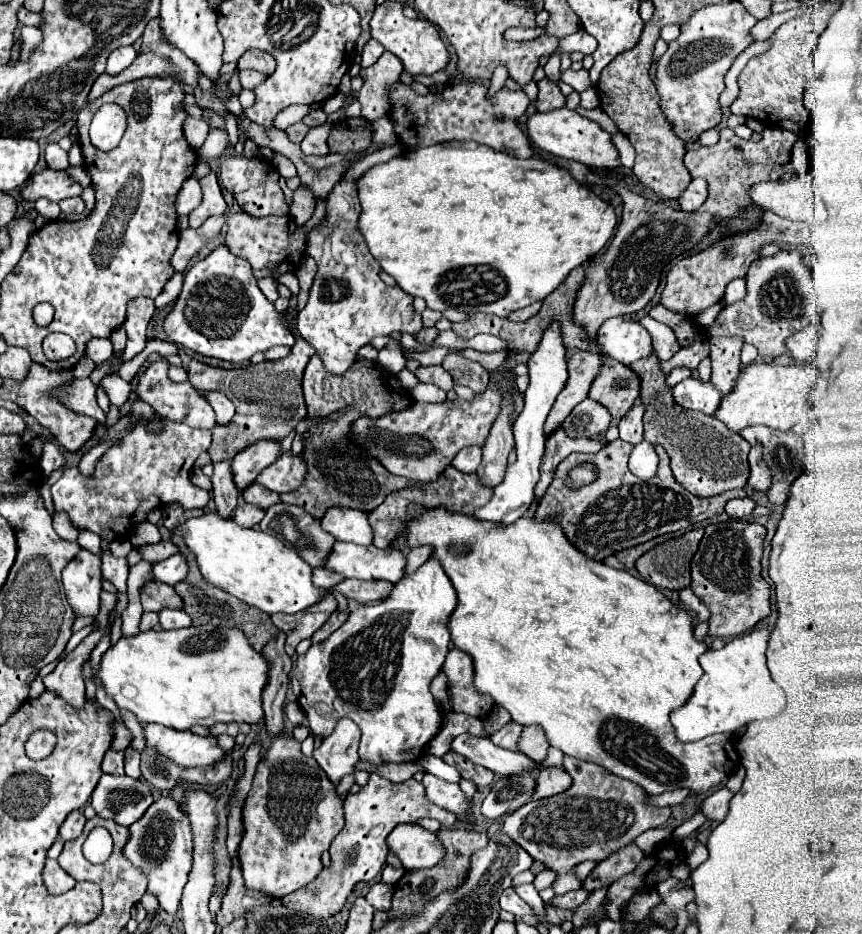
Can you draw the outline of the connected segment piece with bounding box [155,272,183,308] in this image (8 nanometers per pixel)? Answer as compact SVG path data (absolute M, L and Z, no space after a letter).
M175 272L175 274L167 280L163 292L155 298L155 306L157 306L157 308L163 308L163 306L175 302L177 296L179 296L179 292L181 292L181 286L183 286L183 274L181 274L181 272Z

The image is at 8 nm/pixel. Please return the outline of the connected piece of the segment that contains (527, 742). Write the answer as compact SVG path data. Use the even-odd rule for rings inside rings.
M527 726L523 728L519 748L523 750L523 754L531 756L535 762L541 762L547 756L547 750L551 748L551 744L547 742L547 736L541 726Z

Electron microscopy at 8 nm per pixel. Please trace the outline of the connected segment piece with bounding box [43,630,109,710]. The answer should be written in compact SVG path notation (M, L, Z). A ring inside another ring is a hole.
M97 630L91 632L73 652L69 652L59 664L57 668L47 674L43 678L43 684L47 690L51 690L53 694L59 694L59 698L67 700L71 706L75 708L83 708L85 706L85 684L83 684L83 674L81 674L81 666L87 660L89 652L95 648L95 644L99 642L101 636L109 634L109 630Z

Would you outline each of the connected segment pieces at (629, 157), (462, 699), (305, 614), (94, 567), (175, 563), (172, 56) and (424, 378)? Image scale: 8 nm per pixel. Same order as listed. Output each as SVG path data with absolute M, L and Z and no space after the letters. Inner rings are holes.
M619 132L619 134L612 136L612 142L619 152L619 158L622 167L632 169L634 166L636 153L630 140L625 135Z
M457 648L449 650L443 664L443 674L447 676L447 690L453 712L465 712L479 718L489 714L493 702L489 696L479 694L473 688L473 662L465 652Z
M325 592L323 598L319 602L315 602L315 606L309 606L307 610L301 610L299 614L273 614L271 616L273 624L281 632L287 634L285 652L295 660L297 644L305 638L311 638L335 610L337 610L335 596L331 592Z
M81 548L63 570L63 588L77 616L97 616L101 594L101 556Z
M173 554L167 560L153 562L151 574L153 574L153 580L175 586L177 582L181 582L187 576L187 562L181 554Z
M159 16L153 18L153 20L147 24L147 28L145 28L145 32L143 32L143 36L141 36L141 50L139 50L135 62L133 62L129 68L125 68L121 74L117 74L117 76L101 74L101 76L95 80L95 84L93 84L91 92L89 92L87 102L95 102L101 94L105 94L107 90L111 90L113 86L119 86L119 84L125 84L125 82L131 82L131 80L137 80L137 78L145 78L145 76L155 76L155 74L163 74L163 76L167 76L167 74L177 74L177 78L181 78L181 80L187 82L189 86L197 86L197 68L195 68L195 64L193 64L191 58L187 58L179 48L171 46L171 44L163 38L163 32L161 32L161 28L159 28Z
M419 366L415 376L419 378L419 382L431 382L431 384L439 386L445 392L453 390L453 386L455 386L451 374L447 374L447 370L443 370L443 366L427 366L427 368Z

